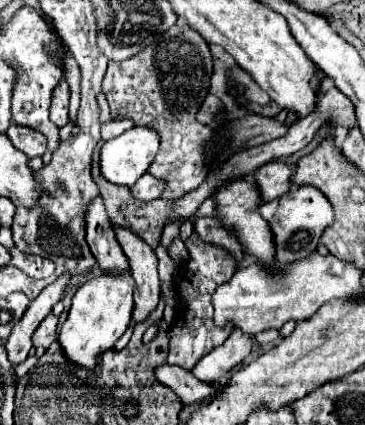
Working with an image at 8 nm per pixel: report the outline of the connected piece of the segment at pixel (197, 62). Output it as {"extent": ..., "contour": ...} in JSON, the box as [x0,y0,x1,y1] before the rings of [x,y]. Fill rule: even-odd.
{"extent":[103,25,287,201],"contour":[[[173,25],[173,29],[165,31],[157,41],[153,41],[153,45],[149,45],[141,53],[137,53],[137,57],[131,57],[131,59],[119,61],[119,63],[109,61],[107,73],[103,77],[103,93],[107,95],[107,101],[111,107],[111,117],[113,119],[131,119],[137,127],[151,127],[153,131],[157,131],[157,135],[161,139],[159,153],[153,159],[151,167],[147,169],[153,177],[165,181],[165,191],[161,193],[161,199],[175,201],[207,179],[209,163],[213,157],[213,155],[209,155],[209,151],[213,145],[217,145],[217,151],[223,157],[227,157],[235,151],[273,141],[287,131],[287,127],[283,123],[279,123],[271,117],[261,117],[261,115],[253,115],[253,113],[241,117],[239,123],[235,121],[227,127],[223,125],[223,129],[221,129],[221,125],[201,125],[195,119],[195,115],[197,115],[197,109],[201,107],[201,101],[205,99],[205,95],[209,91],[211,73],[213,73],[213,57],[209,53],[207,41],[199,33],[195,33],[189,25],[183,25],[183,27]]]}

